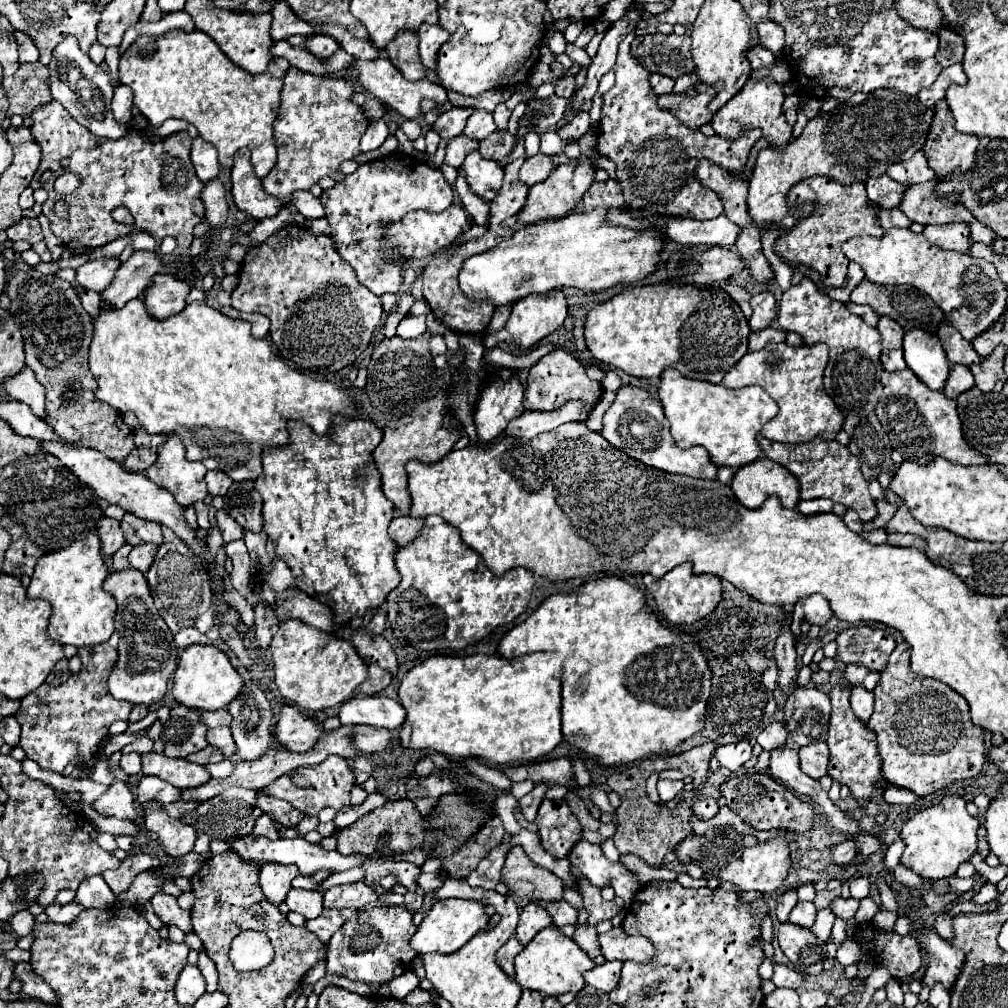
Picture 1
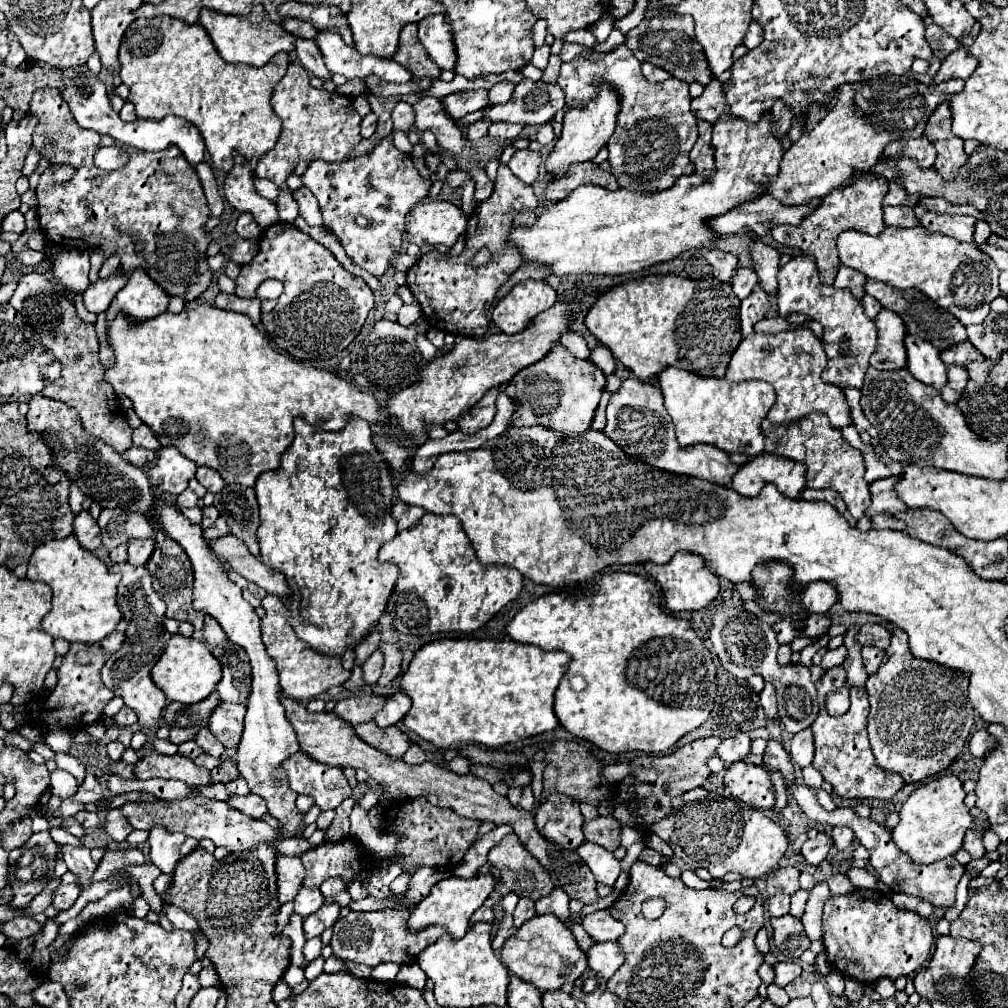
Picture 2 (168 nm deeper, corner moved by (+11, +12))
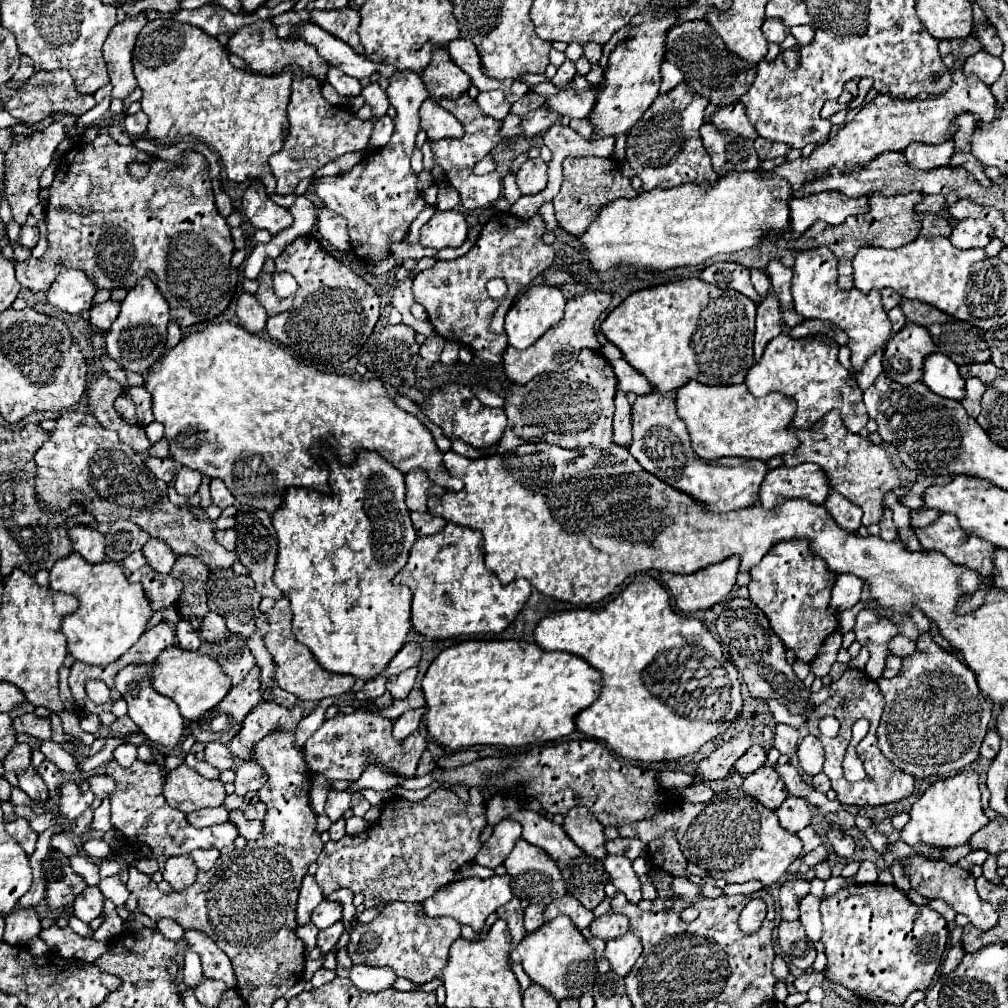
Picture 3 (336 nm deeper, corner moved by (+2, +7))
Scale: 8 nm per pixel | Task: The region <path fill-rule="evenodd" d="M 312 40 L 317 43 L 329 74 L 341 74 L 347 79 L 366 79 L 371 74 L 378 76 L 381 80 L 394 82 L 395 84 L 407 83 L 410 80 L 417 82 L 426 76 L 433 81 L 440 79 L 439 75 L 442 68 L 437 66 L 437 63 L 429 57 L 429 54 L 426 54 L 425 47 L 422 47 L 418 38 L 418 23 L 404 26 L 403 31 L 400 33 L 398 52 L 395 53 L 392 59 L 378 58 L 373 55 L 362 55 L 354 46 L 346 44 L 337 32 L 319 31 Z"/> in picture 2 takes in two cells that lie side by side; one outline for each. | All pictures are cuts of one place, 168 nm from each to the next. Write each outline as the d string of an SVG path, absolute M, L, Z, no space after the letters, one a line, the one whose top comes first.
M418 23L405 25L400 33L400 46L398 52L392 57L405 70L412 74L413 82L426 76L431 80L439 80L442 68L426 54L418 38Z
M319 31L312 40L317 43L329 74L341 74L347 79L366 79L371 74L395 84L412 80L412 74L395 60L362 55L337 32Z

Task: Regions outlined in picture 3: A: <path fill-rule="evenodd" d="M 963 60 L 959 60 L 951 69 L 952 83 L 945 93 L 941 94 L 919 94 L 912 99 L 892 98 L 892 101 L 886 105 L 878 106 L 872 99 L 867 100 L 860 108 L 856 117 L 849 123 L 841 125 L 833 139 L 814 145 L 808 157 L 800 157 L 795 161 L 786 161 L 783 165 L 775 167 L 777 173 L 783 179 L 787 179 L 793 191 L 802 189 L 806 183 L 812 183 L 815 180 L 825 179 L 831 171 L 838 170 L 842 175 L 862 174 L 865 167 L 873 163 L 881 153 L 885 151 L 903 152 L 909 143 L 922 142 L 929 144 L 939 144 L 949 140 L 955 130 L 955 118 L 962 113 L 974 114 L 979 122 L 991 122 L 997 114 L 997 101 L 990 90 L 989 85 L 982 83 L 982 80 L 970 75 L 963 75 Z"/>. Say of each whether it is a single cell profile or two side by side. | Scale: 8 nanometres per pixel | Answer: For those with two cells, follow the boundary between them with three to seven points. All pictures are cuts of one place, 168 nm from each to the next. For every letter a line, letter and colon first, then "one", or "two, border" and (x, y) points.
A: one

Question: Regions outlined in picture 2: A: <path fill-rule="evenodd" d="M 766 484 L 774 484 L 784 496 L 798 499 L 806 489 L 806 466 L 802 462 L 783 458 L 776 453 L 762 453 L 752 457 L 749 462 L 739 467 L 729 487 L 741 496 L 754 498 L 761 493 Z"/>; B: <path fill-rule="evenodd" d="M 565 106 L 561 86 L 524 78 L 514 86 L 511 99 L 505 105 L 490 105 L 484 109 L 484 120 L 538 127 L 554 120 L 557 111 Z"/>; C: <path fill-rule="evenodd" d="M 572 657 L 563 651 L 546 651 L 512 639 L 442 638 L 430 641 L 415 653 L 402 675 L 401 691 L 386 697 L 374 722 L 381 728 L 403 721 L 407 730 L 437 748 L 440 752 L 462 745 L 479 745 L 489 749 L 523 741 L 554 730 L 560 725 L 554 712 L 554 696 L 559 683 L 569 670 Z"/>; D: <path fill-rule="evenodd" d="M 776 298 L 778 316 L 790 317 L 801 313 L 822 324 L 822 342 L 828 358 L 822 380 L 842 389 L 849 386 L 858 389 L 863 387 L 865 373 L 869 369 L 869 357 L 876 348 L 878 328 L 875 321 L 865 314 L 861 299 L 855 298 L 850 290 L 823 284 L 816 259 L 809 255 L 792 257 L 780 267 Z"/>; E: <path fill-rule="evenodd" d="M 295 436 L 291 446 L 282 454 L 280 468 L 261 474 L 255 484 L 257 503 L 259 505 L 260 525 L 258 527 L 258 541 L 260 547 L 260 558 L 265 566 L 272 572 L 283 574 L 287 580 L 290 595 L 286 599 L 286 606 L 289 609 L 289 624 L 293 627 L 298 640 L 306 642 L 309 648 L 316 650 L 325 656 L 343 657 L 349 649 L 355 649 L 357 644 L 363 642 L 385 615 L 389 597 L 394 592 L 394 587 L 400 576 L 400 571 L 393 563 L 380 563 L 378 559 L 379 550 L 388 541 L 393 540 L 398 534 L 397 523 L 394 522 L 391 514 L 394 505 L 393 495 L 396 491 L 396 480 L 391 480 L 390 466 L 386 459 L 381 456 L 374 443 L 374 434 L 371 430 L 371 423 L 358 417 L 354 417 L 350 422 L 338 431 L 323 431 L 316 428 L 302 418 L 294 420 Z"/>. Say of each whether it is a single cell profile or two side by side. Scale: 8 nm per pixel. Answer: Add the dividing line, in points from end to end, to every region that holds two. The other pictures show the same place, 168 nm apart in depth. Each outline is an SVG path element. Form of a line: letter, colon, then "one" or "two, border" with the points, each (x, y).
A: one
B: one
C: two, border (401, 691), (411, 700), (410, 708), (402, 719)
D: one
E: one

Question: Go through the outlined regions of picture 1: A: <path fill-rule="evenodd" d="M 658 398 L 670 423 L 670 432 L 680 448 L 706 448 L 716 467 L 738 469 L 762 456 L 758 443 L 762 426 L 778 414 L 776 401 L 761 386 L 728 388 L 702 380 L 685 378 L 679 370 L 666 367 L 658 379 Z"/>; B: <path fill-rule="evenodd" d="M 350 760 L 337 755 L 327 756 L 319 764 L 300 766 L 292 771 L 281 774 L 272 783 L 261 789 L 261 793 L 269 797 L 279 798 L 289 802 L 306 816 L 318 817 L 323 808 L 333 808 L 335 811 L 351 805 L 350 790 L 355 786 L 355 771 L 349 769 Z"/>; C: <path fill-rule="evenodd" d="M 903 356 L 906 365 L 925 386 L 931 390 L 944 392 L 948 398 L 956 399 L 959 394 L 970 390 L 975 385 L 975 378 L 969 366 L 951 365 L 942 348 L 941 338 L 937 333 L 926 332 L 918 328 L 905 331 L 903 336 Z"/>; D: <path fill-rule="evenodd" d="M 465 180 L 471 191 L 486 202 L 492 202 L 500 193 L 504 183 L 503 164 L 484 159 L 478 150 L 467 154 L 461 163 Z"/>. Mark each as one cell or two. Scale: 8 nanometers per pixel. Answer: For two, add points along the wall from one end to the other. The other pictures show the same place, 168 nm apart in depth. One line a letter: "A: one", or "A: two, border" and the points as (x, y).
A: one
B: one
C: two, border (951, 365), (946, 378), (942, 390)
D: one

